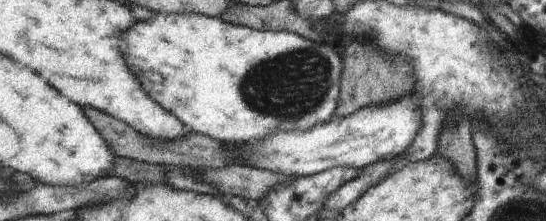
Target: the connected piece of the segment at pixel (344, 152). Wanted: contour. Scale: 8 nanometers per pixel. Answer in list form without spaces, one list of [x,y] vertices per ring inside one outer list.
[[[403,97],[395,103],[361,107],[357,113],[331,119],[323,125],[315,125],[309,131],[293,131],[293,133],[275,133],[265,141],[257,141],[251,145],[237,145],[243,149],[243,163],[247,167],[275,171],[291,177],[311,177],[333,167],[355,167],[365,169],[377,161],[387,161],[399,157],[417,135],[421,125],[419,113],[415,113],[413,97]]]

